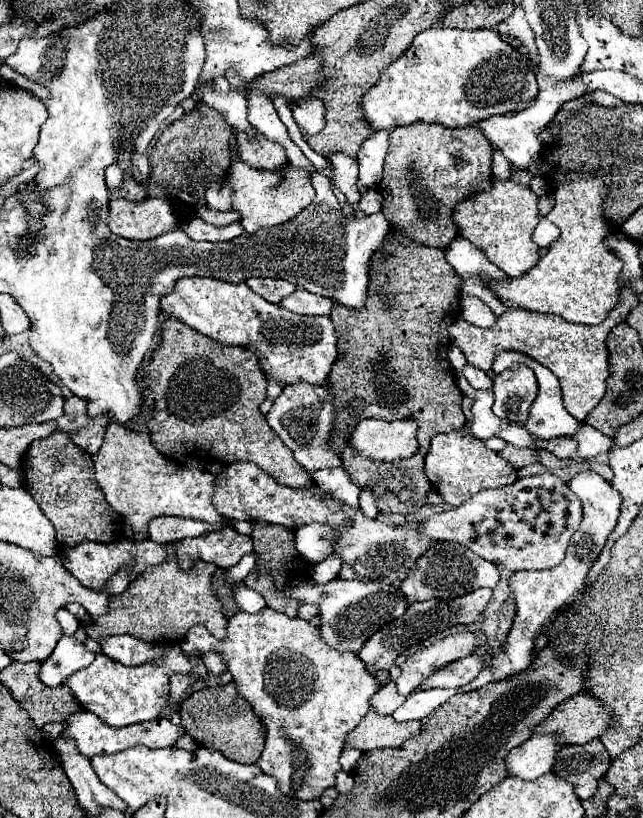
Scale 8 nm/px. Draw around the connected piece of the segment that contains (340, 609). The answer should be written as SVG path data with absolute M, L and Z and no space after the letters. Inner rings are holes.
M249 553L237 565L227 569L225 575L227 575L227 583L233 589L234 599L240 611L250 614L259 612L266 606L266 602L259 593L245 585L244 579L249 573L267 575L273 581L273 585L279 591L283 591L285 597L297 599L301 603L315 603L317 609L319 609L319 617L321 617L321 625L319 625L321 639L327 645L331 645L333 649L337 649L339 653L359 653L363 643L375 631L379 631L387 621L393 621L395 617L403 615L407 605L409 605L409 601L403 597L403 593L399 593L399 589L391 589L391 585L383 585L381 581L343 581L343 579L333 579L333 581L329 581L325 585L317 585L315 581L310 581L309 579L288 577L287 573L283 573L283 571L261 567L257 553Z

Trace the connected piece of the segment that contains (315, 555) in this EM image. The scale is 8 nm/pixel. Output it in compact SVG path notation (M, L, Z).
M311 523L295 532L295 546L306 561L317 564L333 553L333 543L338 532L332 527Z

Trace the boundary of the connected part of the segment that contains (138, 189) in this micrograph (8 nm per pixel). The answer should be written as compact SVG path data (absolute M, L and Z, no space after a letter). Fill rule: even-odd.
M125 173L123 181L121 181L121 187L119 189L109 189L109 193L111 193L111 197L127 197L129 201L139 201L139 197L147 195L147 187L139 185L129 173Z

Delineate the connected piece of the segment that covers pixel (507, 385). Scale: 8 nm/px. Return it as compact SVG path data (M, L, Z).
M515 365L493 379L493 413L511 423L525 423L529 417L531 403L537 395L537 381L531 369L525 365Z

